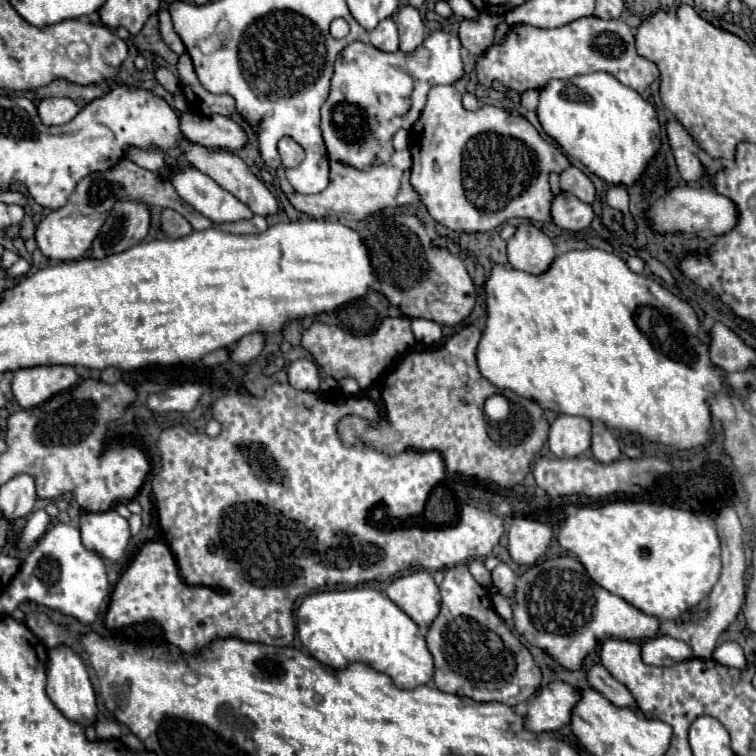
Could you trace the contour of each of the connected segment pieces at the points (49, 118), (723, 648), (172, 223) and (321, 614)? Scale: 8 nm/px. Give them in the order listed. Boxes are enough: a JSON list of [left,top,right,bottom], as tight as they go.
[[39,97,79,125],[713,641,747,669],[161,209,193,237],[297,587,433,689]]

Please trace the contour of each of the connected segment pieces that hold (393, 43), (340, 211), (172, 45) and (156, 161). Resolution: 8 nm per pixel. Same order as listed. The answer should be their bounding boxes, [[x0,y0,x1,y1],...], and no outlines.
[[369,19,399,53],[277,149,419,221],[159,9,185,55],[127,147,167,171]]

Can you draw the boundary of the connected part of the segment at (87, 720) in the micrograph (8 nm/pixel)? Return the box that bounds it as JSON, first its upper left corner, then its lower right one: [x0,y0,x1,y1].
[47,647,97,727]

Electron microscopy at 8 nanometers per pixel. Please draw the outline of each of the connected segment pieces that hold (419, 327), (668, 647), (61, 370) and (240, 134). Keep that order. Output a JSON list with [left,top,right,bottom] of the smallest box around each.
[[413,319,443,345],[641,635,691,665],[11,365,79,409],[181,111,249,151]]

